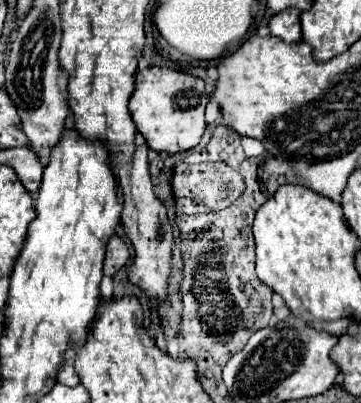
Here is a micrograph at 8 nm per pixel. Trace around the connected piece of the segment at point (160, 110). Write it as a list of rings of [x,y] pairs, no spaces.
[[[145,68],[137,72],[135,92],[129,100],[129,114],[137,132],[145,138],[149,150],[177,154],[195,148],[207,128],[205,106],[209,98],[205,94],[205,82],[185,72],[169,68]]]

